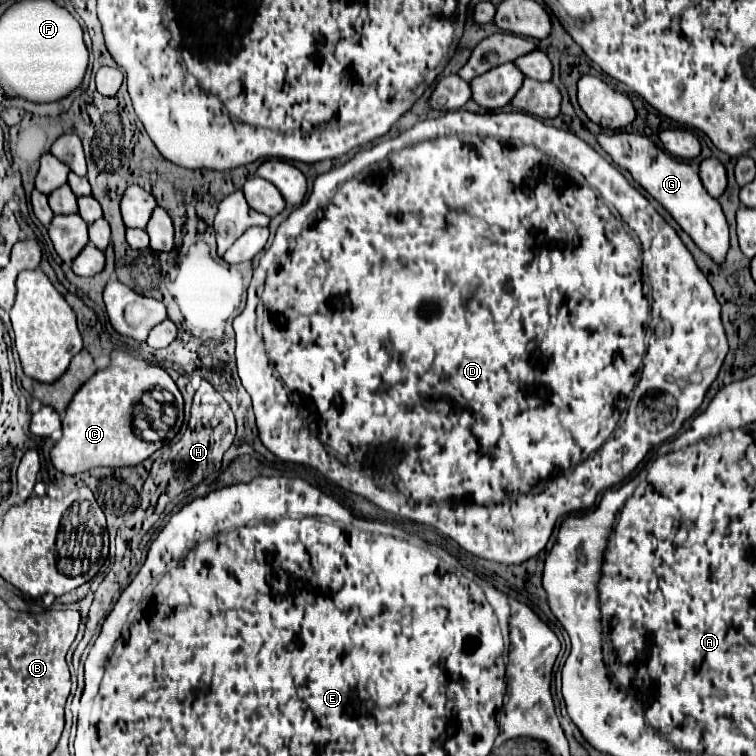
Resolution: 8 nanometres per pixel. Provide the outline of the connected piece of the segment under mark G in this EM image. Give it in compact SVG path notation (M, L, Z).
M599 132L597 142L617 166L629 170L633 180L641 184L675 218L675 222L693 238L693 242L705 254L709 254L715 262L723 260L729 248L729 226L719 202L709 196L709 192L705 192L701 178L691 168L691 164L665 154L647 136L633 132Z

